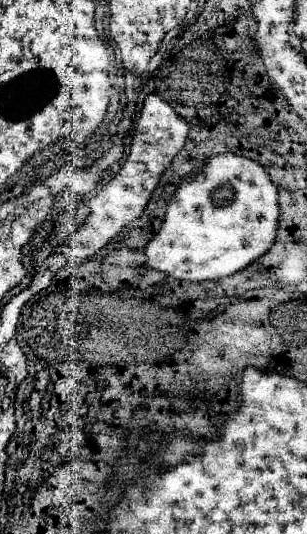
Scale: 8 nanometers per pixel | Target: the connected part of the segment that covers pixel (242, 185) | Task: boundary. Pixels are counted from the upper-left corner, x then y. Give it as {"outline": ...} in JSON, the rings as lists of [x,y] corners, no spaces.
{"outline":[[[220,153],[216,157],[210,157],[208,165],[202,167],[200,173],[188,179],[180,179],[174,197],[166,207],[162,227],[144,249],[146,267],[180,281],[218,281],[236,271],[242,271],[272,247],[278,215],[278,191],[264,167],[236,153]]]}

